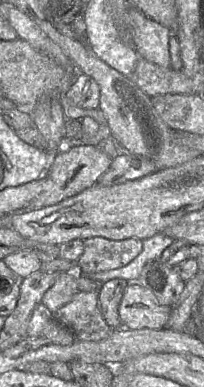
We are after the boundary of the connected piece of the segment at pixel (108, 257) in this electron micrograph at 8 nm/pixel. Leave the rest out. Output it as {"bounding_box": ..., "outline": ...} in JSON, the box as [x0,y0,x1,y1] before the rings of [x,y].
{"bounding_box":[76,237,143,276],"outline":[[[91,237],[83,241],[84,250],[76,262],[77,274],[86,276],[118,269],[129,264],[142,251],[143,243],[138,238],[111,240]]]}

